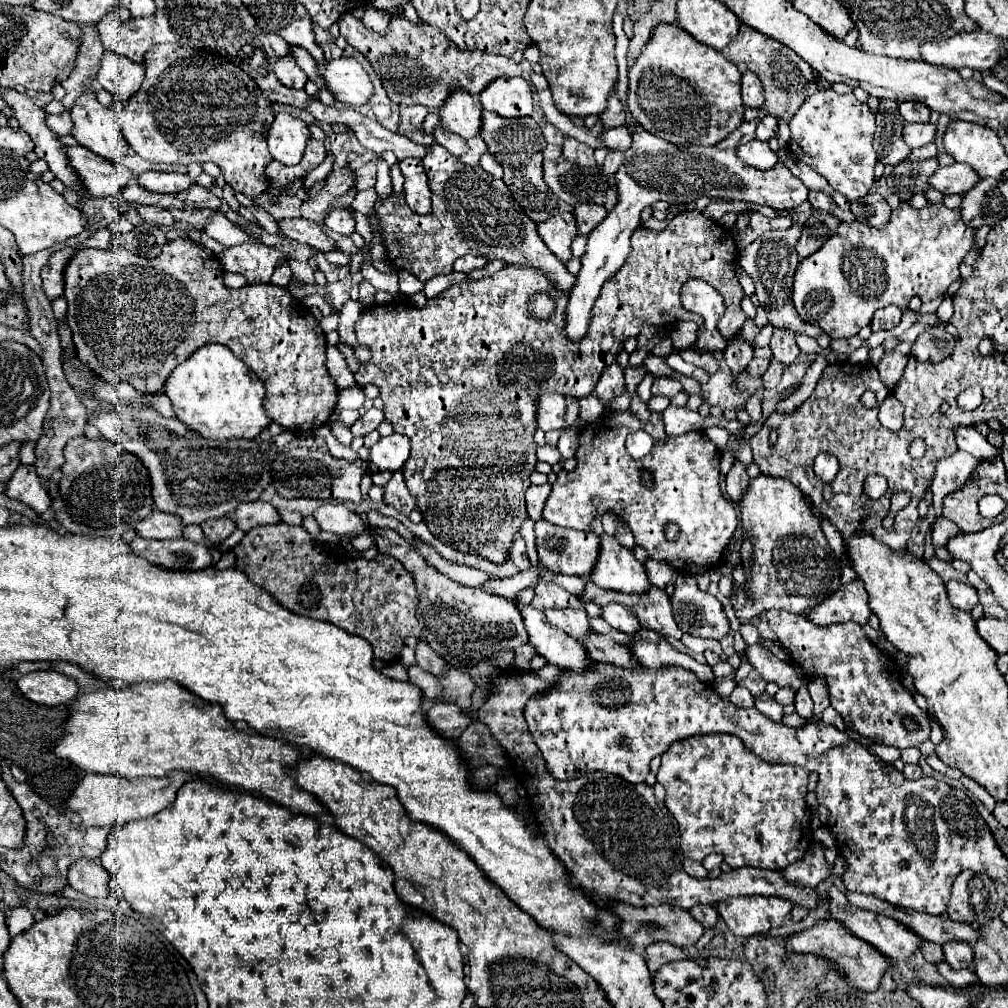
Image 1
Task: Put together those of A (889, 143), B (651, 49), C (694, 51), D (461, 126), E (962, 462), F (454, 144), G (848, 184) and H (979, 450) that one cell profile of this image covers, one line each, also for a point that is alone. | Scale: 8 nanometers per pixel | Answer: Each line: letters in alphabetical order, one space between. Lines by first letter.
A
B C
D
E
F
G
H

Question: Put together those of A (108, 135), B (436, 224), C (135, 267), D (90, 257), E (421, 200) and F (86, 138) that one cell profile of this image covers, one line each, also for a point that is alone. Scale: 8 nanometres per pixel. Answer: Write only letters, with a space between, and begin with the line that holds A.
A F
B
C D
E

